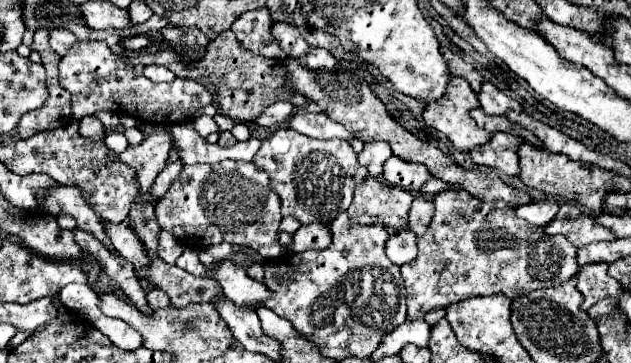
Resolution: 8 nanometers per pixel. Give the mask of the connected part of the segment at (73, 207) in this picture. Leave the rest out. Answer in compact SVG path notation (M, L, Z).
M62 185L54 187L50 191L50 195L46 195L46 213L50 213L52 217L72 215L78 221L80 229L94 233L110 251L114 251L108 237L102 231L98 215L86 205L86 201L82 199L82 195L76 187L62 187Z

